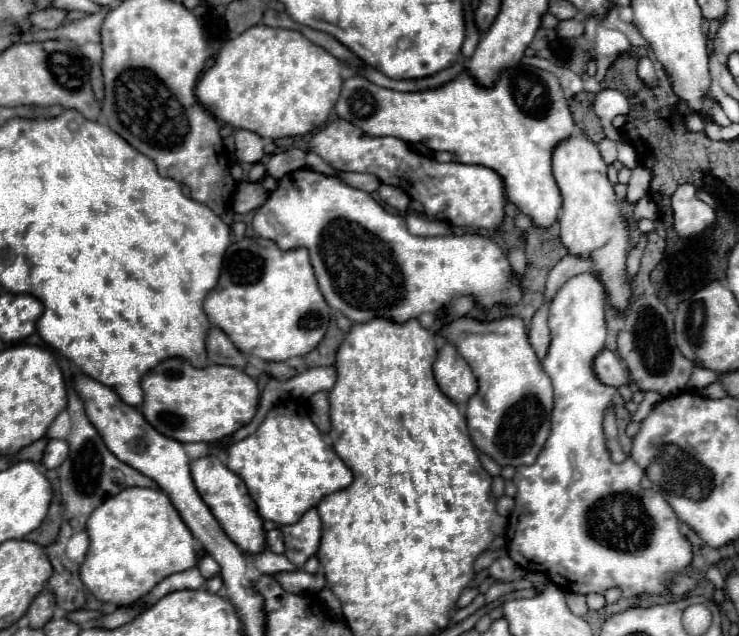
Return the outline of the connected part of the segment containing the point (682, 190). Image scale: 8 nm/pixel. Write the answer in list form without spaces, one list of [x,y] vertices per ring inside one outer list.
[[[683,183],[671,197],[673,207],[673,227],[679,237],[703,235],[715,221],[715,211],[695,197],[695,187]]]

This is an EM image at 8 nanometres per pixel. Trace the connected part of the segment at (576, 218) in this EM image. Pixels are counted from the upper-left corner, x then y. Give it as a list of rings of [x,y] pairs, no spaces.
[[[571,135],[557,149],[553,151],[553,175],[559,185],[561,197],[563,197],[563,207],[561,207],[561,241],[573,255],[585,255],[595,259],[595,273],[605,281],[607,287],[607,297],[609,303],[615,305],[617,309],[625,309],[631,297],[629,283],[625,281],[625,257],[627,257],[627,243],[629,243],[629,225],[621,215],[621,205],[615,197],[613,185],[607,179],[607,165],[597,149],[597,145],[587,137],[587,135]]]

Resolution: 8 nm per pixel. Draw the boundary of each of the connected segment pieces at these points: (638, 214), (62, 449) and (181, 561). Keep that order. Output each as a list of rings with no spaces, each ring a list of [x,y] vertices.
[[[643,197],[637,205],[635,205],[635,209],[633,209],[633,221],[635,223],[639,223],[641,219],[657,219],[659,217],[659,211],[657,211],[657,205],[649,199],[649,197]]]
[[[51,439],[51,441],[47,443],[47,447],[45,447],[43,465],[45,465],[47,469],[55,469],[55,467],[59,467],[61,461],[65,461],[67,451],[69,451],[69,447],[67,447],[65,441],[61,441],[61,439]]]
[[[133,487],[109,497],[91,513],[87,533],[89,551],[81,565],[81,581],[99,601],[117,607],[135,603],[165,577],[197,563],[195,537],[159,489]]]

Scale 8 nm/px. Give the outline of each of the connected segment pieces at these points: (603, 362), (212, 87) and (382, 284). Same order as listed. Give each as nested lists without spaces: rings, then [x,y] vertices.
[[[603,349],[601,353],[597,353],[597,357],[593,359],[593,371],[601,383],[613,385],[613,387],[623,385],[629,379],[629,375],[627,375],[627,371],[623,371],[623,365],[617,359],[617,355],[609,349]]]
[[[255,25],[245,33],[229,39],[219,49],[213,65],[201,75],[195,93],[201,105],[219,121],[235,129],[249,129],[261,137],[279,139],[311,133],[327,121],[341,91],[341,73],[341,61],[325,49],[307,41],[301,33],[289,29],[273,29],[267,25]]]
[[[299,169],[279,179],[277,189],[255,211],[251,227],[259,237],[275,241],[279,249],[309,249],[325,301],[331,309],[341,311],[355,323],[373,317],[389,317],[403,323],[421,313],[435,313],[449,305],[455,295],[475,295],[483,307],[495,303],[513,305],[521,299],[521,287],[513,281],[513,269],[493,239],[483,235],[415,237],[407,231],[403,217],[387,213],[369,193],[349,187],[339,177],[329,177],[313,169]]]

